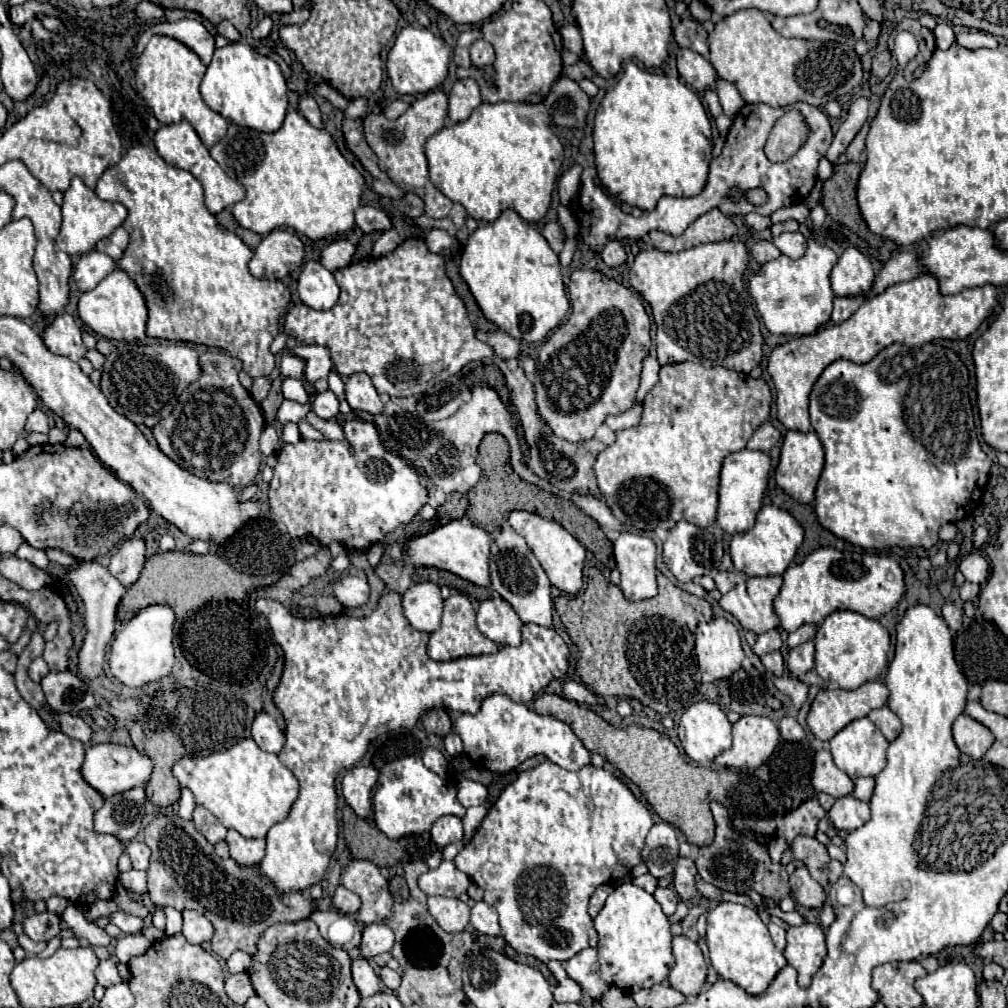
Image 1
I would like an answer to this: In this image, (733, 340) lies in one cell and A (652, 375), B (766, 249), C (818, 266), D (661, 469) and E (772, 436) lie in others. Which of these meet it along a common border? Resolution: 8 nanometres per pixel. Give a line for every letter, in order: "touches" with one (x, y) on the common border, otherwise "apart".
A: touches (657, 358)
B: touches (749, 254)
C: touches (755, 306)
D: touches (706, 366)
E: apart

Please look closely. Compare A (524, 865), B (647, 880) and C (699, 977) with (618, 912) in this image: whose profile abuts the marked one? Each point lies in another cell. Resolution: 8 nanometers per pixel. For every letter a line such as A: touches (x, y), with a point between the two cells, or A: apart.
A: touches (593, 927)
B: touches (640, 887)
C: touches (674, 959)

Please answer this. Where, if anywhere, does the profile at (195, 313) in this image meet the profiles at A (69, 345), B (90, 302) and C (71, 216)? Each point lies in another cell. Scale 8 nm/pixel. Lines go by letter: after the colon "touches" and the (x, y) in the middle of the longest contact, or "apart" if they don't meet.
A: apart
B: touches (142, 295)
C: touches (114, 201)

